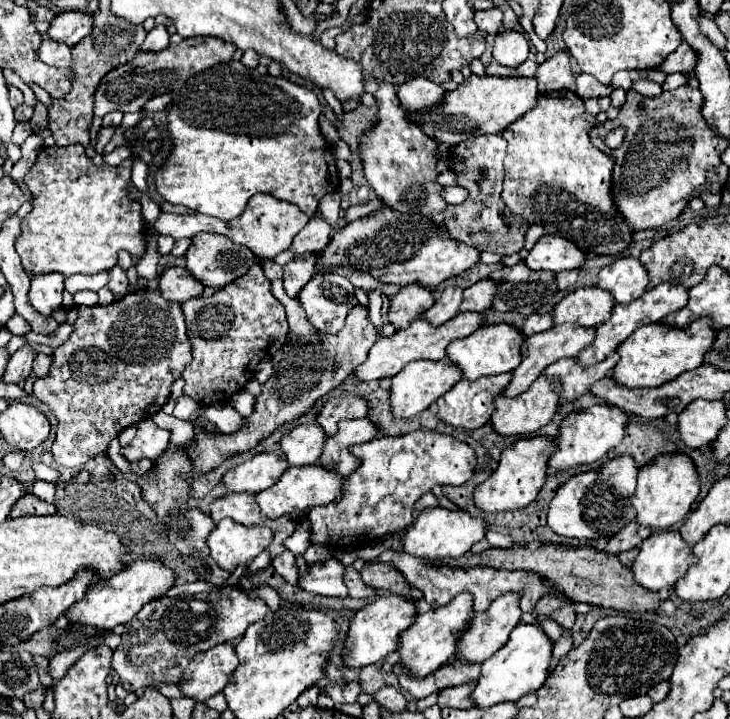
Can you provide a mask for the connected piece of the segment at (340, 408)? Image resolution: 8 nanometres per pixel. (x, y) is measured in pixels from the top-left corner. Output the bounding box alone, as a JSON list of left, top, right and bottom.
[317,397,367,435]

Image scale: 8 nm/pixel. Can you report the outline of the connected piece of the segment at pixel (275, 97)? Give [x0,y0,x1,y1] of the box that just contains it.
[155,61,339,221]

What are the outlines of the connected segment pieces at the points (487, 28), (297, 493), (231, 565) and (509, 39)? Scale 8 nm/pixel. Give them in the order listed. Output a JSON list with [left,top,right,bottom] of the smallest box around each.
[[475,7,503,35],[255,465,343,519],[207,519,273,571],[493,29,529,67]]

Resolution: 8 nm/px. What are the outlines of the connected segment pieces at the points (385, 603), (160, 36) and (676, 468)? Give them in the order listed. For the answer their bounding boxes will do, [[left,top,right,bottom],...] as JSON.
[[345,595,415,667],[141,25,169,53],[629,453,699,529]]

